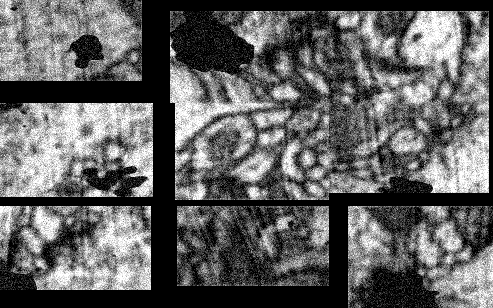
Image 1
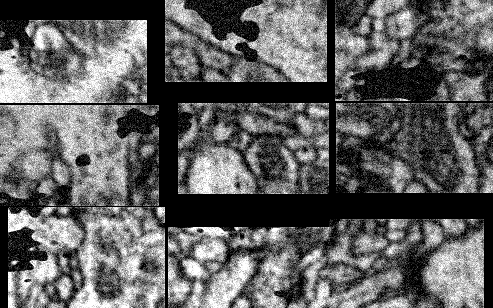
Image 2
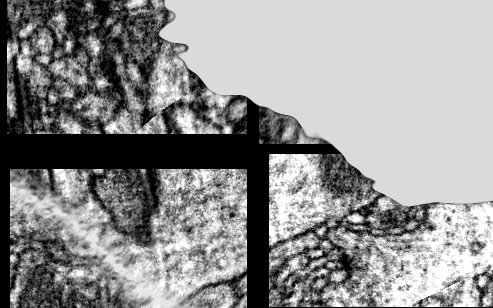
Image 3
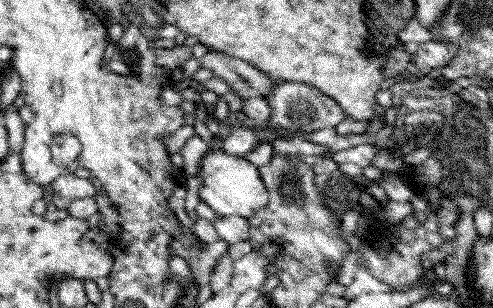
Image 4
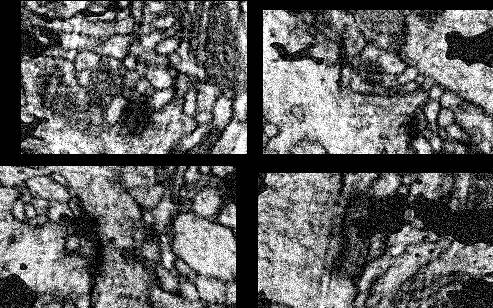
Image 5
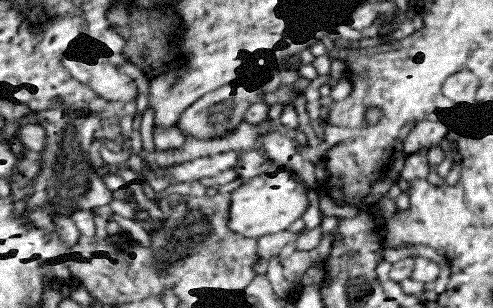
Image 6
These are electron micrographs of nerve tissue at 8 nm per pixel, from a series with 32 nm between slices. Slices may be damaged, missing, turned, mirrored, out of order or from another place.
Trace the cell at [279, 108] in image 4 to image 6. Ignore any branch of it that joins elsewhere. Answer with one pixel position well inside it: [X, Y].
[216, 113]

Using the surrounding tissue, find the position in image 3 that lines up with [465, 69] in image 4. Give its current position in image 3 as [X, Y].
[34, 232]

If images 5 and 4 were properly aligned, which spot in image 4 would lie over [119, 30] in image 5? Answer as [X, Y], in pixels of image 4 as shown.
[368, 141]

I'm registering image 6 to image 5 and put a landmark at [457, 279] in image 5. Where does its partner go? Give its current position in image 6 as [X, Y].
[51, 103]

